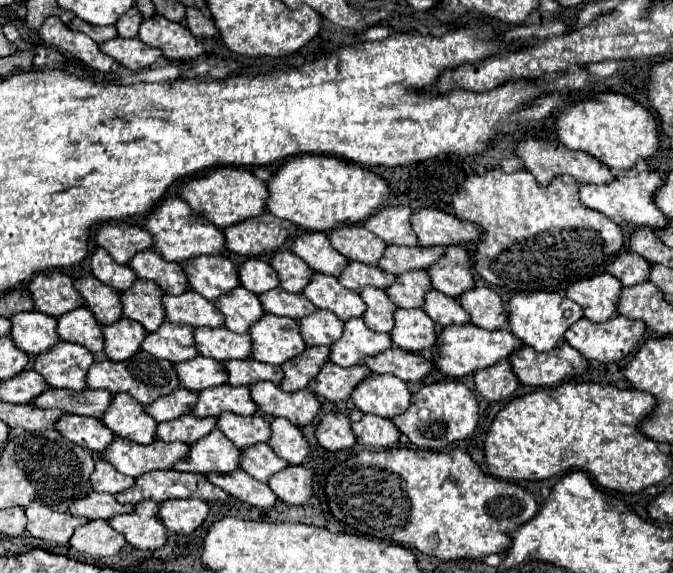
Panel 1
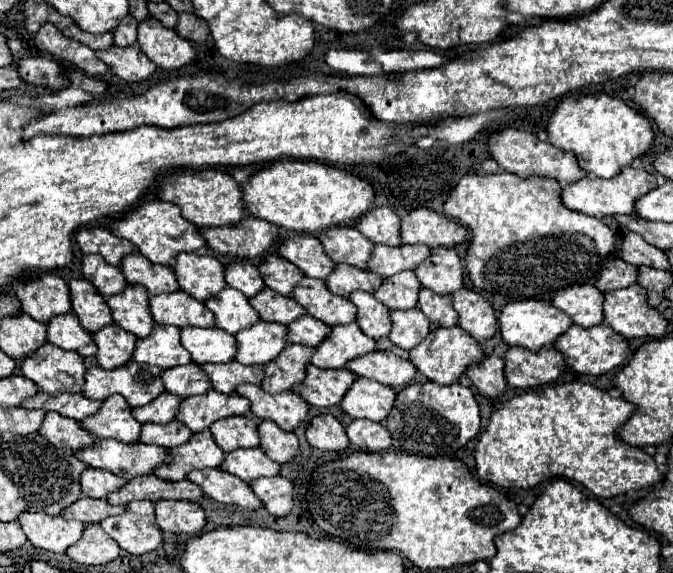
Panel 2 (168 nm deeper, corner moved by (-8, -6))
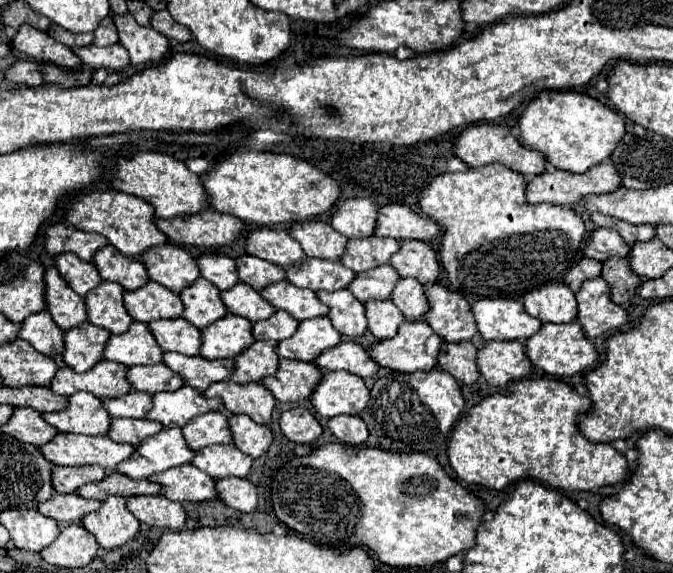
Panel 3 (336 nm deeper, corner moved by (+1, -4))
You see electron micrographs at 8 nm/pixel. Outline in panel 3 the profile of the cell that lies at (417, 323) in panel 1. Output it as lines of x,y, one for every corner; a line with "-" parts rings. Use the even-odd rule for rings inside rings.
370,300
366,302
366,318
368,318
368,330
378,338
394,338
398,328
404,322
402,312
390,302
390,300

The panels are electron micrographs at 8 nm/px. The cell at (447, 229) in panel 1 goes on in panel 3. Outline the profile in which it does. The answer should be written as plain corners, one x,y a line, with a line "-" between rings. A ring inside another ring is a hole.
388,204
378,210
374,236
430,242
438,234
440,234
440,226
434,220
430,220
428,216
416,214
406,204

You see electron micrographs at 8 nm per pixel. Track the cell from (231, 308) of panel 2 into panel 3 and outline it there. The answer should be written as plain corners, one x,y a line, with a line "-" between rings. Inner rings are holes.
198,278
180,294
180,298
186,308
184,318
200,330
214,324
214,320
220,320
228,312
226,304
222,304
220,290
204,278

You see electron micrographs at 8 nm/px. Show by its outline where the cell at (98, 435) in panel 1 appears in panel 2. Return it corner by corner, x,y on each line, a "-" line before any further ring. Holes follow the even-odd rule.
55,412
45,414
45,420
43,420
43,426
39,428
39,434
47,442
51,442
53,446
71,448
71,450
89,446
91,442
97,440
93,434
87,434
79,426
77,420
69,420
65,416
61,416
61,414
55,414

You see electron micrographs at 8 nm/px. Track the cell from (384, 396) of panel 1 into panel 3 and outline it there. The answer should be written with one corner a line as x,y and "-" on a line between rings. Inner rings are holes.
326,372
314,394
310,396
316,413
322,418
359,415
370,402
366,382
348,372

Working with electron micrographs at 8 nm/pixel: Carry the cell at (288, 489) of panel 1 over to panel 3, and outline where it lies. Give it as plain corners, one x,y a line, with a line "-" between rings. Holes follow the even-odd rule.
248,478
216,480
216,488
222,502
240,512
254,512
258,508
258,488

